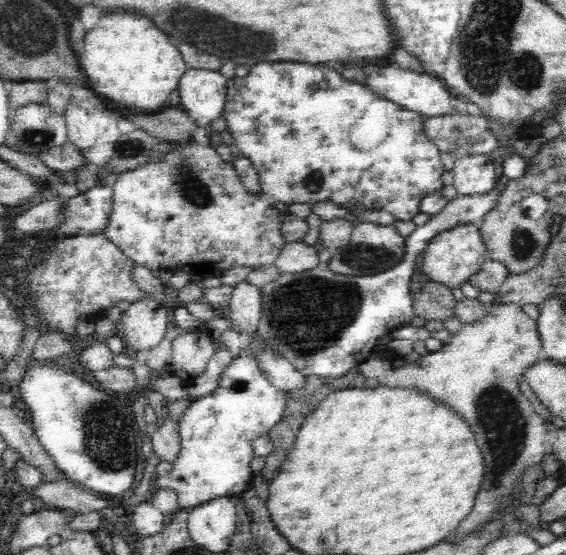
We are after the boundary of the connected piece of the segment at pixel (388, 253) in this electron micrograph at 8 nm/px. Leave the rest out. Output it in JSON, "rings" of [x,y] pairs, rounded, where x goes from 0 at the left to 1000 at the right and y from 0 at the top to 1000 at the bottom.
{"rings":[[[633,400],[620,420],[617,436],[585,458],[576,476],[583,488],[601,495],[664,495],[664,490],[682,488],[694,476],[714,467],[717,459],[717,429],[707,423],[693,405]]]}

